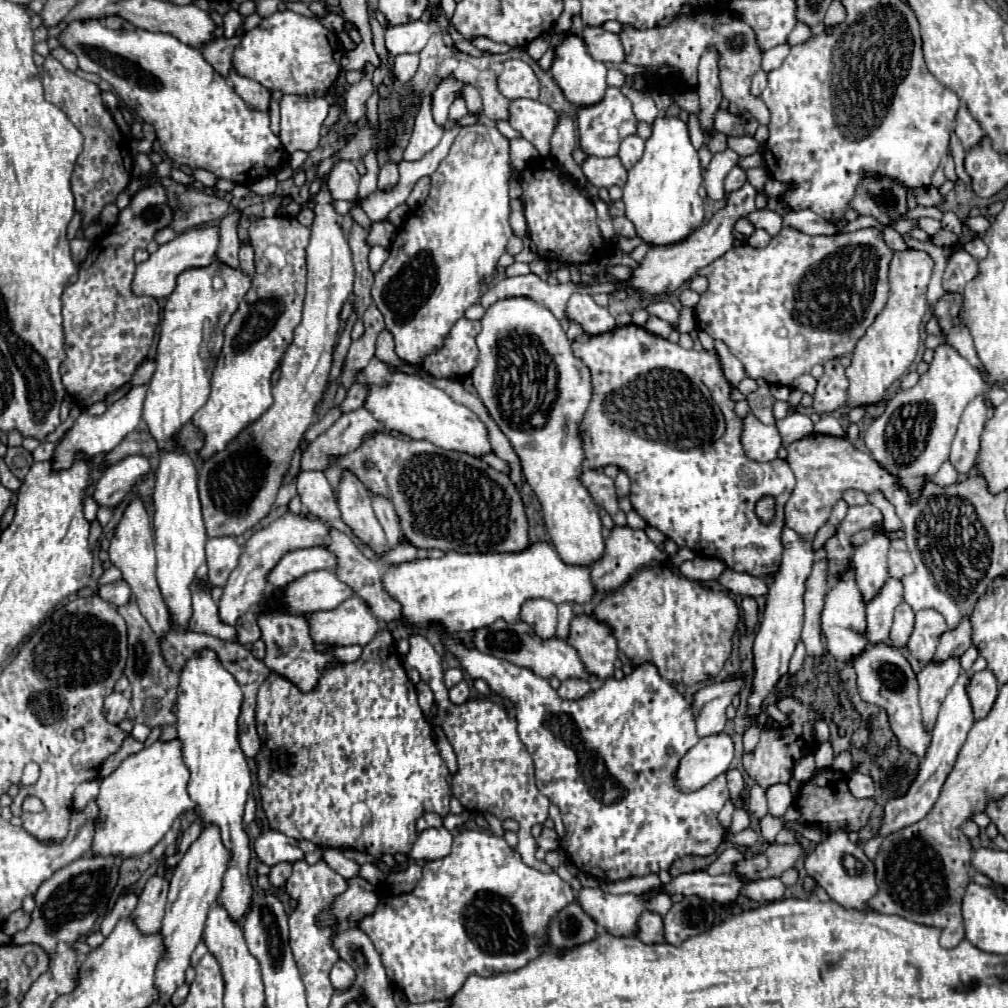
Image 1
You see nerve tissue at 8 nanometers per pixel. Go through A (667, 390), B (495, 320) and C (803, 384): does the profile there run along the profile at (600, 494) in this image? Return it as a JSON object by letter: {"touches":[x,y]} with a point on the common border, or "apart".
{"A":{"touches":[593,468]},"B":{"touches":[588,491]},"C":"apart"}

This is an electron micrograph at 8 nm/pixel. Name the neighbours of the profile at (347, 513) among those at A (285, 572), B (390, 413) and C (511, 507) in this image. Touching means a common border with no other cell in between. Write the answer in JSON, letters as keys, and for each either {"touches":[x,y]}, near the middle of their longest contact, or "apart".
{"A":"apart","B":"apart","C":{"touches":[357,478]}}

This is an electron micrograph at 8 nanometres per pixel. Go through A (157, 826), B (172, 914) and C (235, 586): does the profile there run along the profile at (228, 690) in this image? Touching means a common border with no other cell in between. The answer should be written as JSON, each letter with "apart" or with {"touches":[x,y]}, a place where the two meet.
{"A":{"touches":[189,774]},"B":{"touches":[229,852]},"C":"apart"}

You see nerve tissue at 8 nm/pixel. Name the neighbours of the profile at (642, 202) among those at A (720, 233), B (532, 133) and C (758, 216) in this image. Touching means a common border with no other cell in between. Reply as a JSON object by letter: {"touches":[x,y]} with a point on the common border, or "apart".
{"A":{"touches":[677,241]},"B":"apart","C":"apart"}

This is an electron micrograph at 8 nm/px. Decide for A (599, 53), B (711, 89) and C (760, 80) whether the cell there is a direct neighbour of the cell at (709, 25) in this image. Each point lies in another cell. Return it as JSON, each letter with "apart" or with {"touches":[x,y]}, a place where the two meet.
{"A":{"touches":[622,47]},"B":{"touches":[719,67]},"C":{"touches":[751,85]}}

